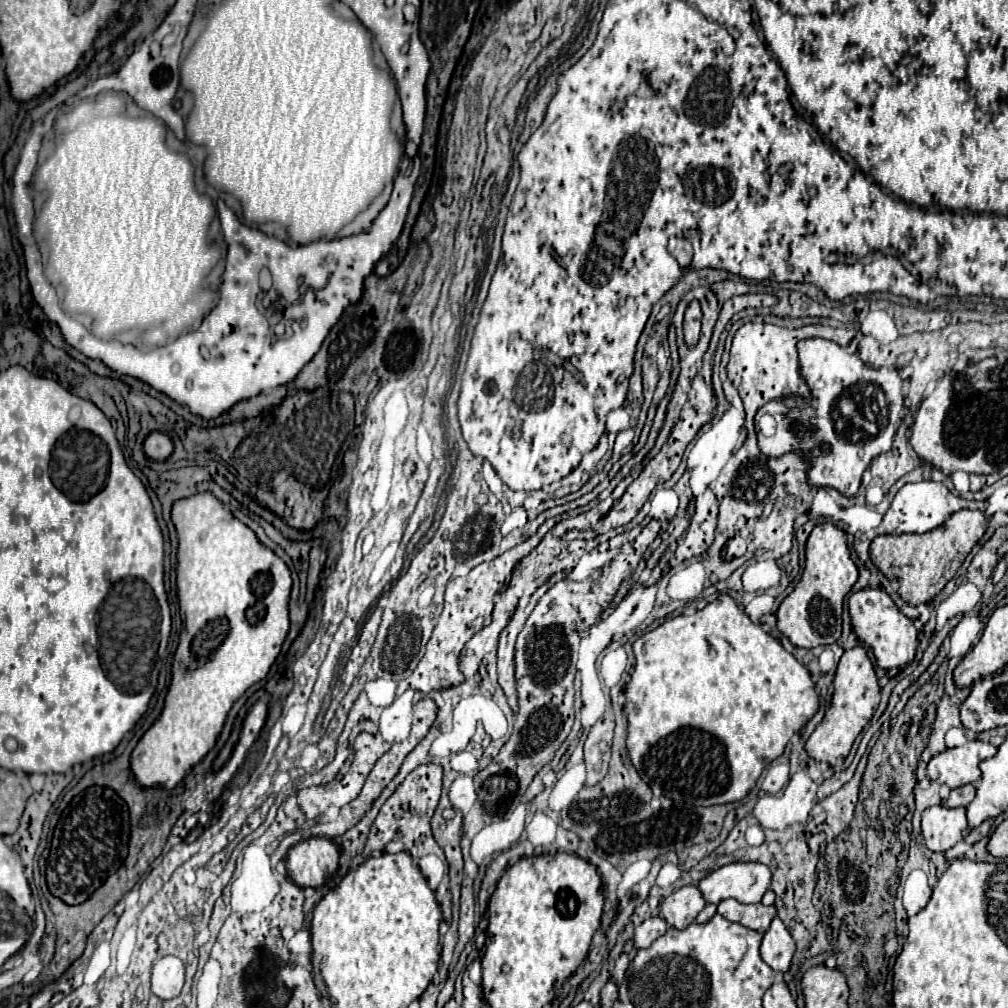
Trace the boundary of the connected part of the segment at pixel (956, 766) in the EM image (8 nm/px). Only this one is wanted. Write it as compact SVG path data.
M970 740L960 748L946 748L928 762L928 778L950 788L976 784L980 780L978 764L994 754L996 746L982 740Z

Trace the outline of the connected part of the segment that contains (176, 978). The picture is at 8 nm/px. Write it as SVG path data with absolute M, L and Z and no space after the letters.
M176 956L158 958L152 968L152 992L162 1000L170 1000L180 994L182 986L184 986L184 962Z

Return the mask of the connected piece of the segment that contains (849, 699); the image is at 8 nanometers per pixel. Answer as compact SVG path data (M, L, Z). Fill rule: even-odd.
M862 646L850 648L842 654L832 682L834 682L834 692L832 692L830 706L828 706L822 722L816 726L816 730L808 738L804 750L808 752L810 758L814 758L818 762L826 760L830 766L842 766L856 736L870 722L870 718L874 716L874 712L878 708L880 686L878 686L878 678L874 674L874 666Z

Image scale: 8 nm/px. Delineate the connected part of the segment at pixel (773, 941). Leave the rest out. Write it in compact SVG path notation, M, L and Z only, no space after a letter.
M776 916L770 924L770 928L764 932L764 940L760 946L762 960L774 970L774 972L786 972L792 960L792 954L796 950L796 942L790 936L784 922Z

